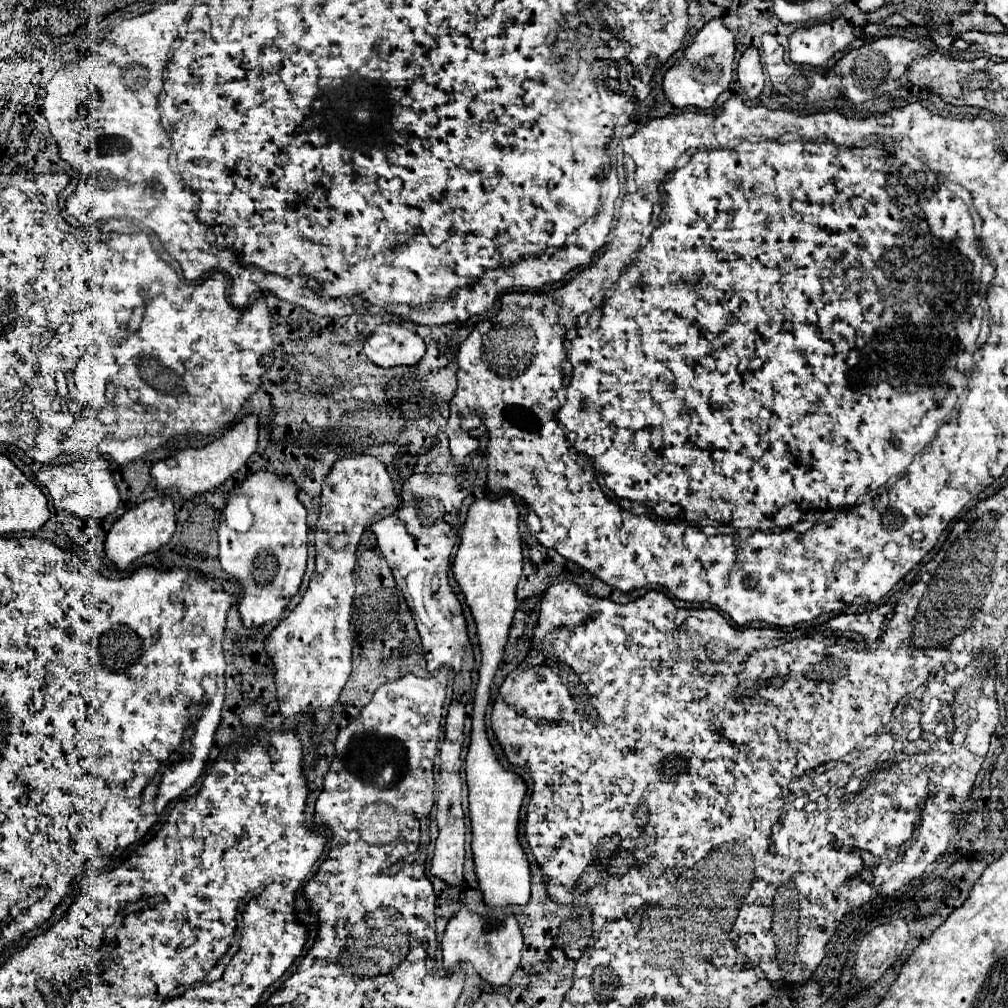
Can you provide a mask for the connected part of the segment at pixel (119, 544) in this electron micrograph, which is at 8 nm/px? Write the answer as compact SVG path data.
M154 497L150 501L144 501L130 511L126 511L108 531L106 541L104 541L104 551L108 559L118 567L126 569L130 563L136 559L158 551L162 545L166 545L176 529L176 517L174 517L174 505L170 497Z

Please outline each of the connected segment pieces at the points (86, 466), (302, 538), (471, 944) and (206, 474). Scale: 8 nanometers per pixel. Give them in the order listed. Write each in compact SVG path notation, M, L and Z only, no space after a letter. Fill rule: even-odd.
M102 455L80 457L68 465L52 465L36 473L36 479L46 485L56 509L68 511L82 519L104 519L112 515L120 503L118 489L110 475L110 465Z
M256 471L250 475L238 489L234 489L236 495L248 497L248 507L254 515L252 527L248 531L236 531L226 525L226 521L220 521L218 529L218 543L220 543L220 565L222 569L240 581L242 585L242 601L238 605L238 613L244 627L260 627L268 621L280 619L286 605L292 601L292 597L298 593L304 571L306 571L306 543L308 543L308 527L306 527L306 509L298 501L296 485L290 477L276 477L268 471Z
M458 911L446 927L446 933L442 937L442 955L444 955L444 971L448 973L458 963L470 963L478 975L492 985L494 989L504 987L520 963L520 951L522 951L522 933L518 927L518 921L514 915L510 915L508 921L500 929L488 929L486 921L472 911Z
M246 415L232 429L228 429L222 437L214 439L206 447L202 447L202 449L186 447L186 449L176 451L174 457L154 463L150 469L150 475L156 481L158 491L174 487L174 489L178 489L178 495L188 501L196 495L208 493L208 491L224 485L226 479L232 477L248 461L248 457L256 451L256 441L258 441L258 421L256 421L256 417Z

